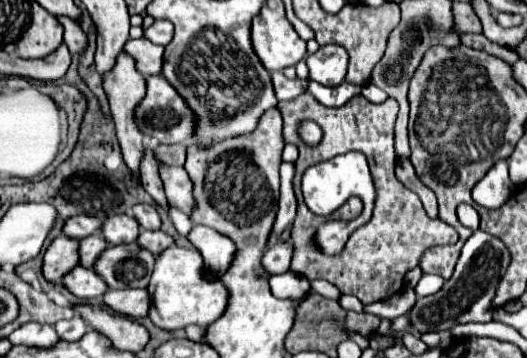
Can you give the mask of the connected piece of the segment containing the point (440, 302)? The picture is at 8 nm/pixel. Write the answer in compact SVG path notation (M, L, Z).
M479 228L473 230L471 238L461 248L459 260L455 264L453 276L443 284L443 288L437 294L419 298L417 304L411 310L411 322L417 332L429 332L429 330L451 330L455 324L465 322L491 322L493 320L493 298L499 280L505 276L507 266L511 262L511 254L499 238L481 232Z

